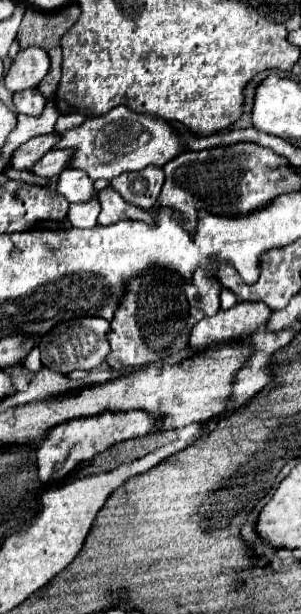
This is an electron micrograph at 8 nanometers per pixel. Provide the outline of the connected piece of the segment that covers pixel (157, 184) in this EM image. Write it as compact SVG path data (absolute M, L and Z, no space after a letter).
M149 165L143 171L127 171L111 181L111 187L135 207L151 209L161 187L163 187L163 169Z

